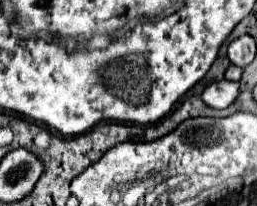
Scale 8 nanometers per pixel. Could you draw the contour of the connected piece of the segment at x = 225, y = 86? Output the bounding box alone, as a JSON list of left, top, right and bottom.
[202,79,238,109]

